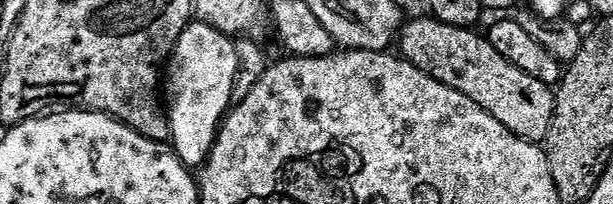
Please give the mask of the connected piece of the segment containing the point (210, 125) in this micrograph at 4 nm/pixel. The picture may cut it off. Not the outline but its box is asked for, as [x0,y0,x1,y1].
[164,22,237,170]

